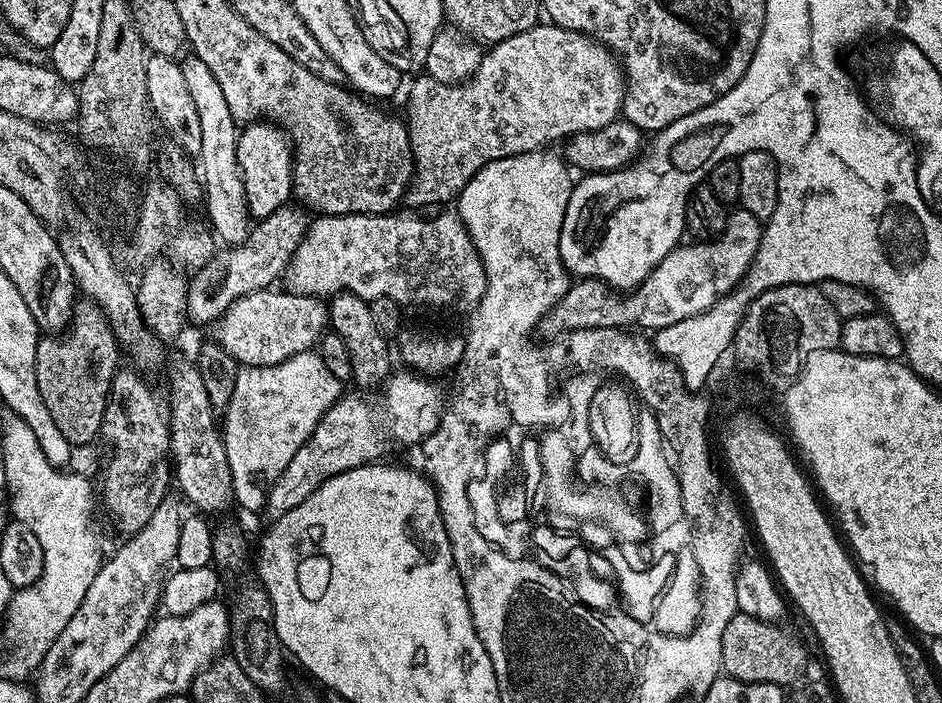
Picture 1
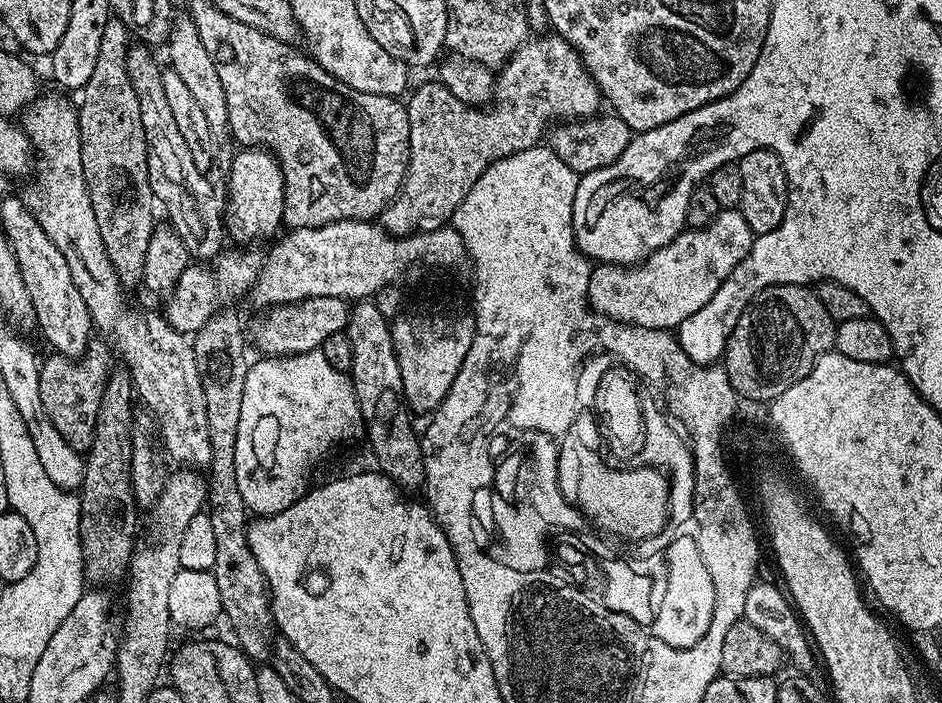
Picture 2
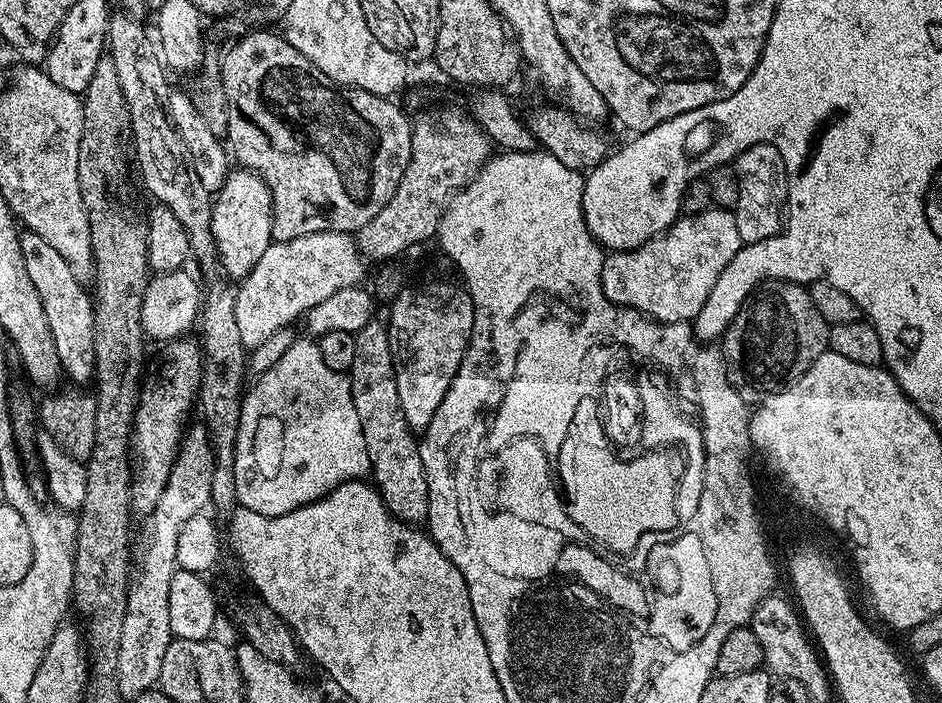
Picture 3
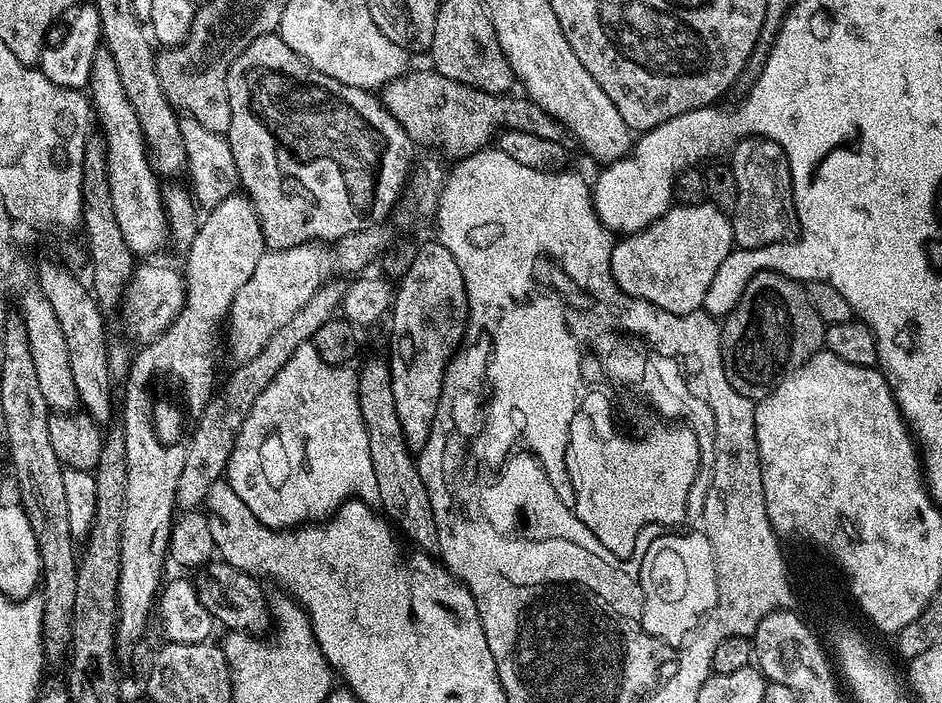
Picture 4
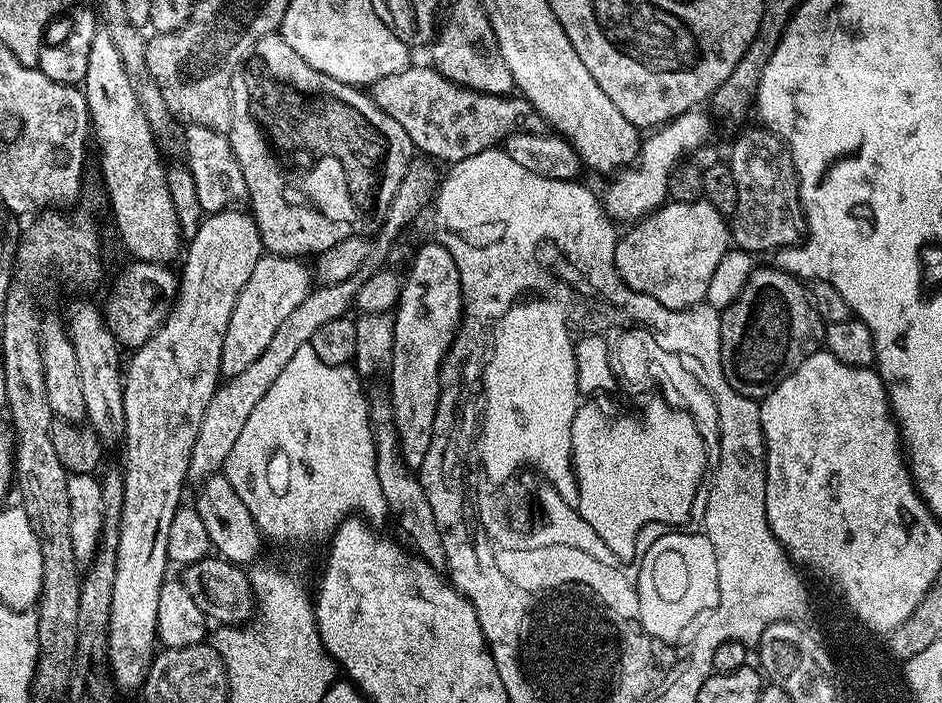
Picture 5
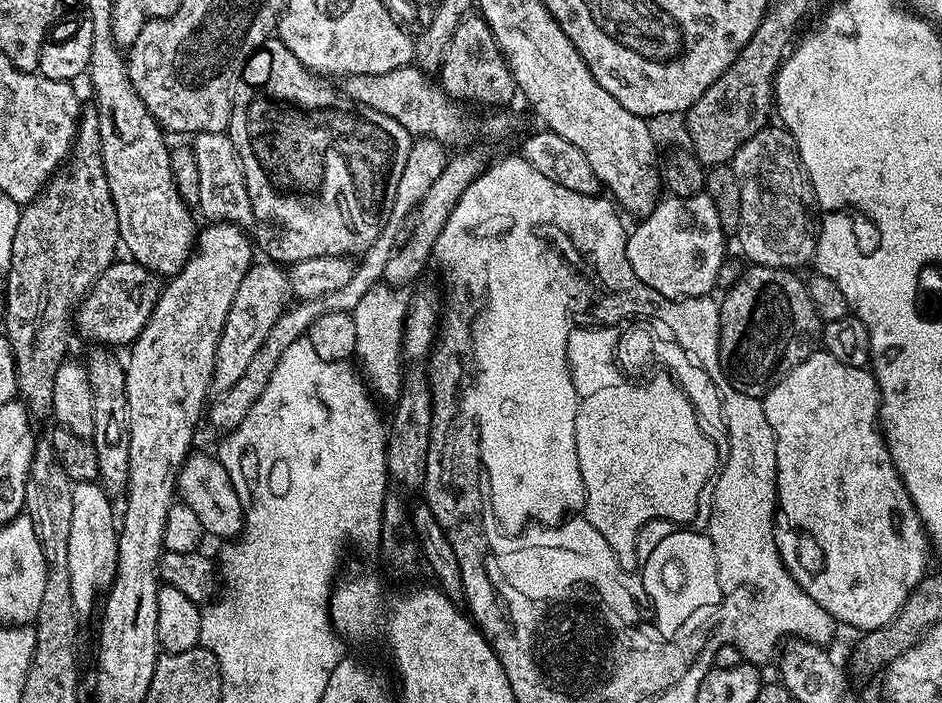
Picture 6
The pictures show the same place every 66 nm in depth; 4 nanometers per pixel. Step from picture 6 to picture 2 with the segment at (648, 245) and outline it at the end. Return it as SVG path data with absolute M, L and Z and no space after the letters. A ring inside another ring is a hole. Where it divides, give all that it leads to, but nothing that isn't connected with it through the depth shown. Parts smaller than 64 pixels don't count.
M734 208L723 209L716 215L712 224L705 228L688 228L679 232L671 242L639 264L625 266L597 263L590 274L589 305L593 312L601 317L609 316L609 321L612 322L637 324L647 328L679 329L680 324L690 318L690 314L702 310L702 306L706 306L706 302L714 298L718 286L722 286L722 282L730 278L730 270L734 270L734 266L738 266L738 262L748 256L753 239L754 233L740 211Z

